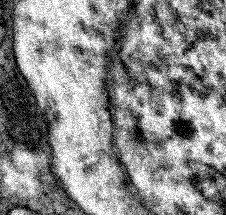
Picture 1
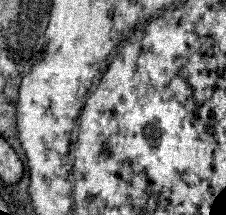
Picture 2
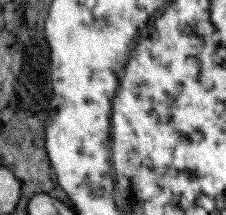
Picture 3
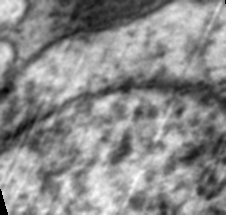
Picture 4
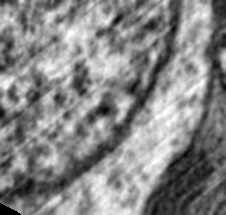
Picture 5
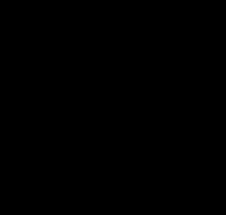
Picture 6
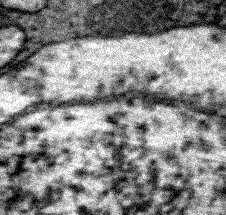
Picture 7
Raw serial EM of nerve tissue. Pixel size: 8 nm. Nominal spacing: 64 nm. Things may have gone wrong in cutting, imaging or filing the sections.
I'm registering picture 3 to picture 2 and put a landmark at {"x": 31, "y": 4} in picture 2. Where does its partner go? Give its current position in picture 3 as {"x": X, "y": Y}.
{"x": 31, "y": 56}

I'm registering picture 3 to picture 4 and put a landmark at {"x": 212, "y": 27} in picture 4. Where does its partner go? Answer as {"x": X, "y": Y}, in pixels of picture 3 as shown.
{"x": 82, "y": 0}

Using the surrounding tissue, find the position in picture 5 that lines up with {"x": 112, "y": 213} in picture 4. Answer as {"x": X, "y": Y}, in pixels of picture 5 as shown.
{"x": 46, "y": 26}

